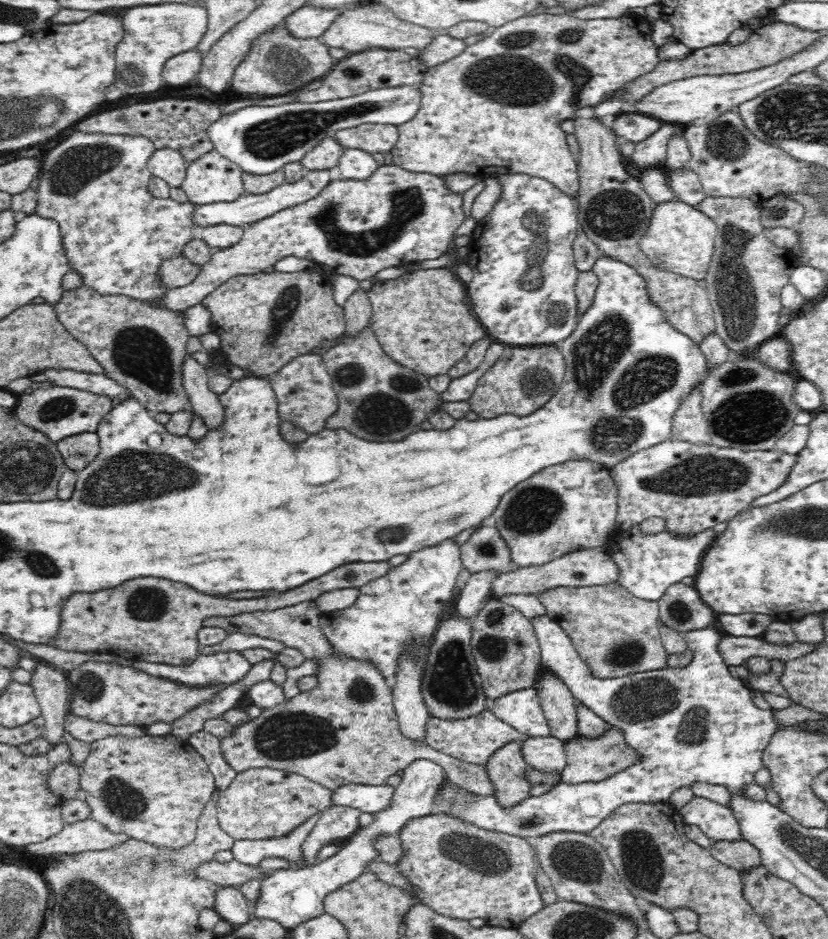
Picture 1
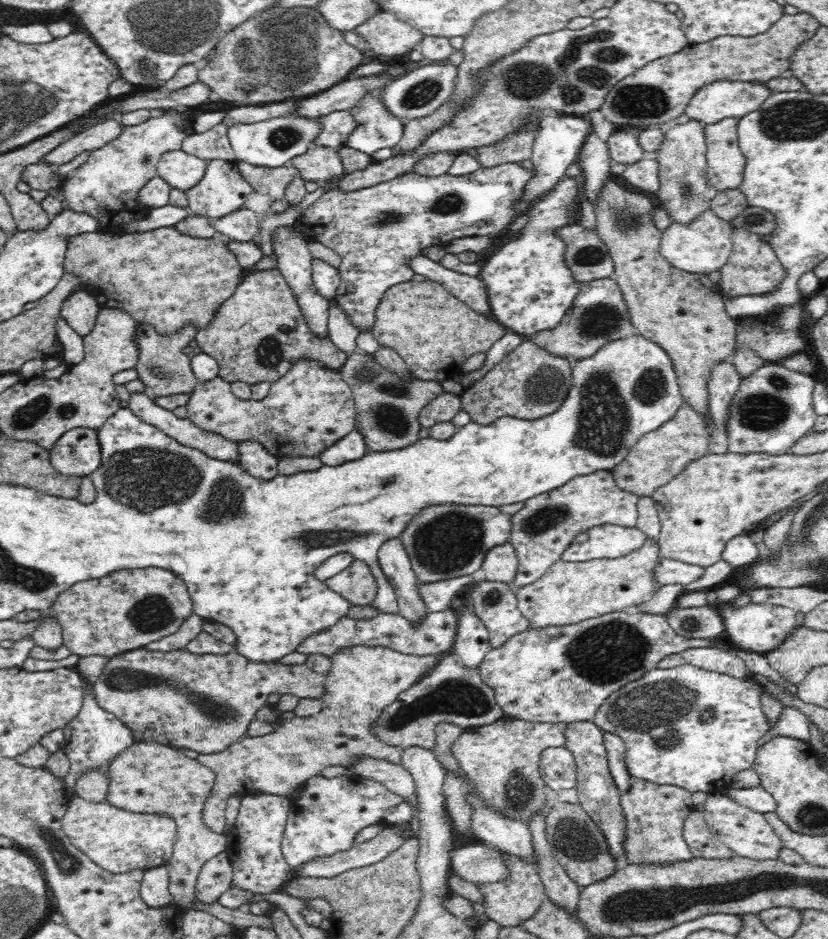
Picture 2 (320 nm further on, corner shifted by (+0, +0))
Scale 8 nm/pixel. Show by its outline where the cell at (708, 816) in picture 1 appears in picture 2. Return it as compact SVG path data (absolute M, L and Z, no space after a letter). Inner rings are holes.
M719 791L707 795L702 813L711 830L719 835L726 845L729 845L730 850L741 857L758 861L780 858L780 851L784 849L783 842L768 824L767 818L764 818L765 814L756 812Z

